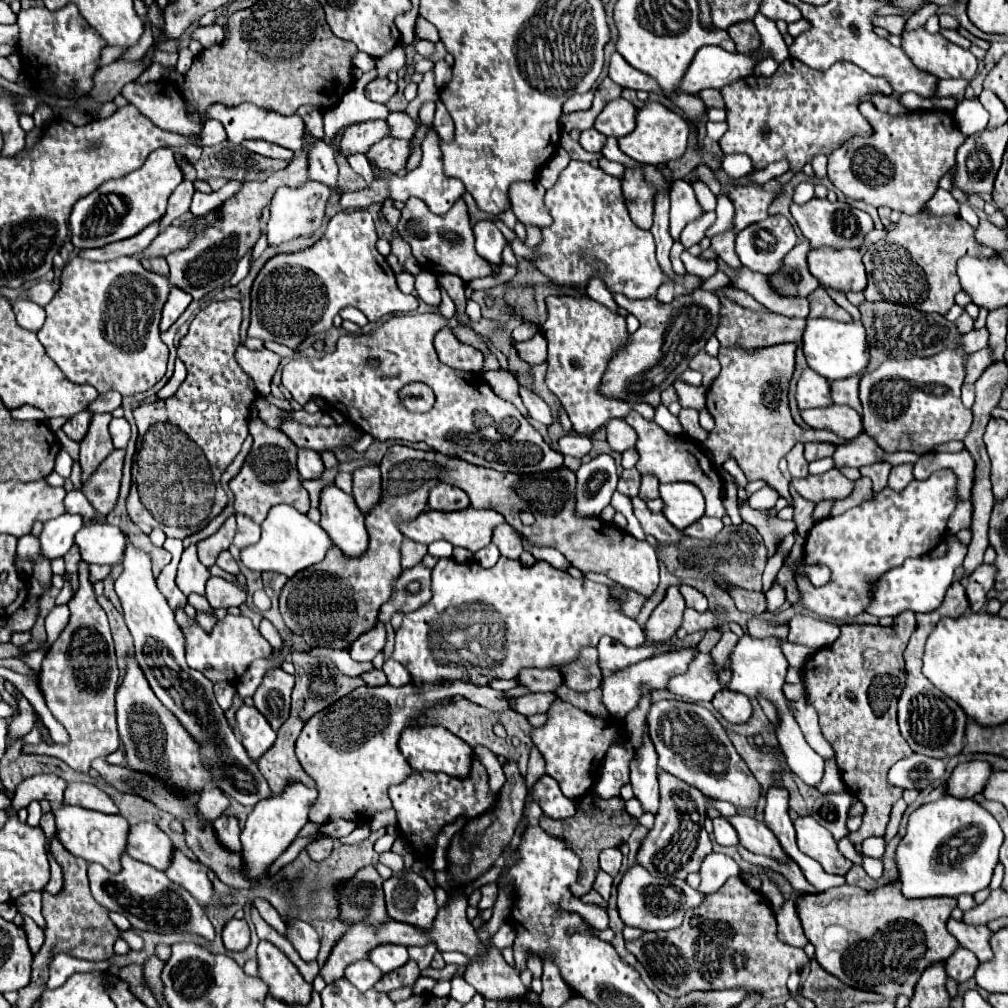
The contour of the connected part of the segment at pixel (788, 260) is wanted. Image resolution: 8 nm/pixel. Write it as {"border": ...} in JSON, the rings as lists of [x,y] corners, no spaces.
{"border":[[[803,241],[795,245],[787,257],[783,259],[783,269],[769,277],[771,285],[781,293],[781,295],[799,295],[807,297],[819,287],[819,281],[809,273],[807,269],[807,253],[809,253],[809,241]]]}

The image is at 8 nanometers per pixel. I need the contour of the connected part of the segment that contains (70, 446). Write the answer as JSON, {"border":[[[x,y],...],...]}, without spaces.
{"border":[[[57,431],[55,433],[57,435],[57,439],[59,439],[59,443],[61,443],[61,447],[75,459],[75,455],[79,455],[79,443],[75,443],[73,439],[69,439],[63,431]]]}

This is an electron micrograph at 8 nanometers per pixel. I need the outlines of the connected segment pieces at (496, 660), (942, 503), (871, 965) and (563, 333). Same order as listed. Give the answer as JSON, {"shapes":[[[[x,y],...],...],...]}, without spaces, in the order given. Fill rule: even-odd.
{"shapes":[[[[501,557],[497,561],[495,567],[481,567],[477,561],[469,561],[469,563],[457,563],[453,559],[439,559],[439,563],[435,565],[433,569],[433,577],[431,577],[431,585],[433,585],[433,597],[427,605],[423,605],[421,609],[417,609],[415,613],[411,615],[405,615],[403,617],[403,623],[401,623],[401,629],[397,631],[395,635],[395,649],[393,649],[393,659],[397,659],[399,663],[403,663],[409,673],[411,673],[411,681],[415,685],[419,683],[437,683],[437,681],[455,681],[455,679],[461,679],[461,681],[471,681],[471,683],[477,683],[477,685],[487,685],[489,681],[493,679],[513,679],[519,669],[525,669],[525,667],[555,667],[555,665],[563,665],[563,663],[569,663],[577,657],[577,653],[583,649],[583,647],[597,647],[599,639],[603,635],[609,635],[617,641],[621,641],[623,645],[627,647],[639,647],[645,643],[645,633],[643,629],[627,615],[623,615],[619,611],[619,605],[609,597],[609,589],[607,585],[601,585],[601,583],[593,583],[593,581],[587,581],[587,579],[573,579],[571,575],[567,575],[565,571],[561,569],[555,569],[551,567],[549,563],[545,561],[535,561],[535,565],[531,567],[523,567],[519,561],[511,561],[507,557]]],[[[949,469],[933,473],[925,481],[911,481],[905,491],[885,487],[873,501],[849,509],[839,517],[827,517],[813,525],[805,543],[805,561],[823,563],[831,569],[831,583],[815,589],[807,579],[799,579],[801,593],[813,597],[809,609],[825,619],[849,619],[871,601],[871,583],[885,571],[903,565],[909,557],[927,555],[947,531],[947,519],[955,509],[955,475]]],[[[897,881],[897,883],[893,883],[893,885],[885,885],[885,887],[879,887],[879,889],[875,889],[875,891],[865,891],[865,889],[859,889],[859,887],[843,885],[843,887],[833,887],[833,889],[827,889],[827,891],[823,891],[823,893],[819,893],[819,895],[803,895],[803,897],[799,899],[799,903],[797,903],[797,913],[799,913],[799,919],[801,919],[801,923],[803,923],[803,931],[805,931],[807,939],[809,939],[809,943],[815,947],[815,959],[817,959],[817,963],[819,963],[819,965],[821,965],[821,967],[823,967],[827,973],[833,973],[835,977],[839,977],[839,979],[841,979],[845,985],[849,985],[849,987],[857,987],[857,989],[863,989],[863,991],[875,991],[875,993],[881,993],[885,999],[889,999],[889,1001],[893,1001],[893,1003],[895,1003],[895,999],[897,999],[899,995],[905,995],[907,999],[911,999],[911,993],[915,991],[915,985],[917,985],[917,981],[919,981],[919,973],[923,973],[923,969],[927,969],[927,965],[935,965],[935,963],[939,963],[939,961],[947,961],[947,959],[949,959],[949,957],[955,953],[955,949],[959,947],[959,945],[957,945],[957,941],[955,941],[955,937],[951,937],[951,935],[947,933],[947,927],[945,927],[945,925],[947,925],[947,919],[949,919],[949,915],[951,915],[951,911],[955,909],[955,905],[957,905],[957,899],[951,899],[951,897],[931,897],[931,899],[905,899],[905,897],[901,895],[901,889],[899,889],[899,881]],[[831,931],[835,933],[835,935],[833,935],[835,939],[831,939],[831,937],[829,937],[829,933],[831,933]],[[837,933],[839,933],[839,935],[841,935],[841,933],[843,933],[843,935],[847,935],[847,937],[845,937],[847,941],[843,941],[843,943],[827,943],[827,939],[831,939],[831,941],[837,941],[837,939],[839,939],[839,937],[837,937]]],[[[551,295],[547,297],[547,321],[541,327],[543,337],[549,343],[547,357],[547,387],[565,405],[571,425],[577,433],[593,433],[605,421],[613,417],[625,417],[631,405],[619,399],[607,399],[597,393],[601,375],[609,363],[609,355],[627,343],[625,319],[611,313],[605,305],[585,295]],[[571,359],[577,359],[581,367],[573,367]]]]}

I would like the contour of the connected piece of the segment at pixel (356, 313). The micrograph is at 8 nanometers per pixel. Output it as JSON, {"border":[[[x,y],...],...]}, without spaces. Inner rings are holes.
{"border":[[[343,307],[343,309],[339,311],[339,315],[341,315],[343,319],[347,319],[347,321],[353,321],[355,325],[360,327],[365,326],[369,322],[365,315],[363,315],[359,309],[355,309],[355,307]]]}

